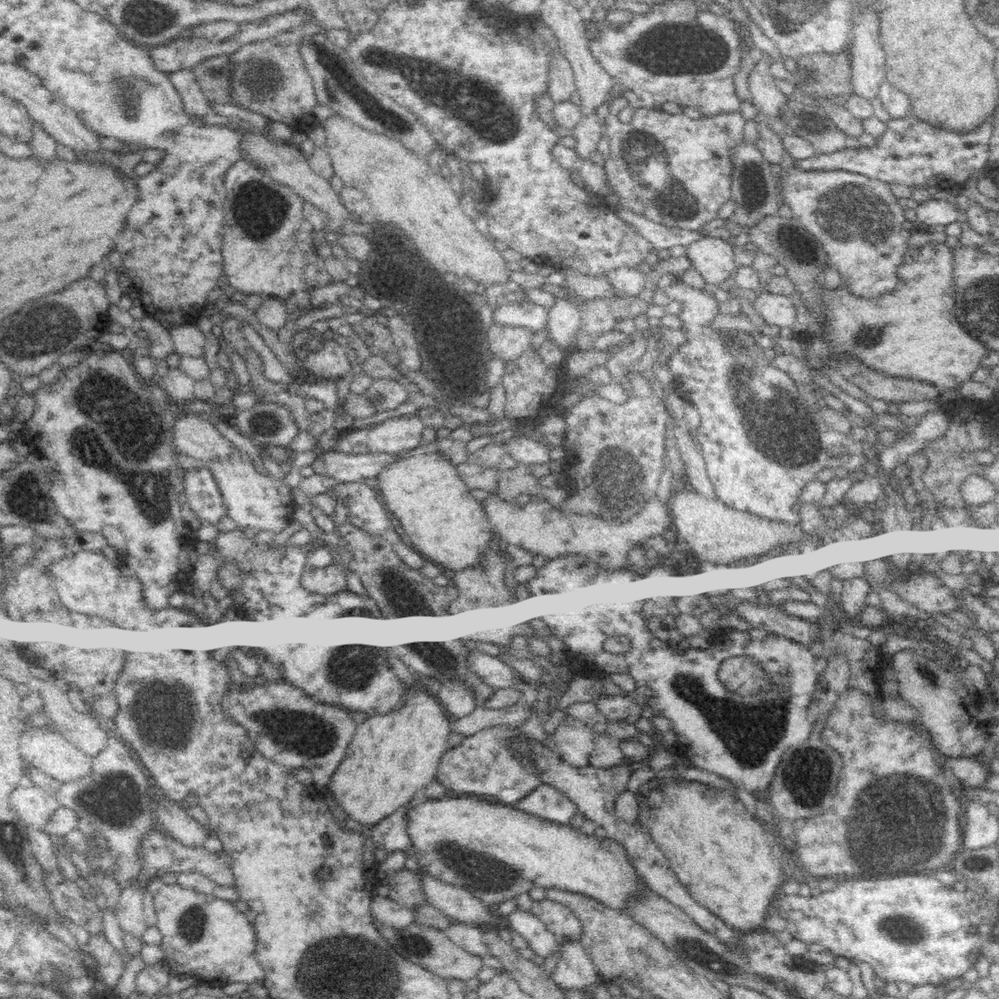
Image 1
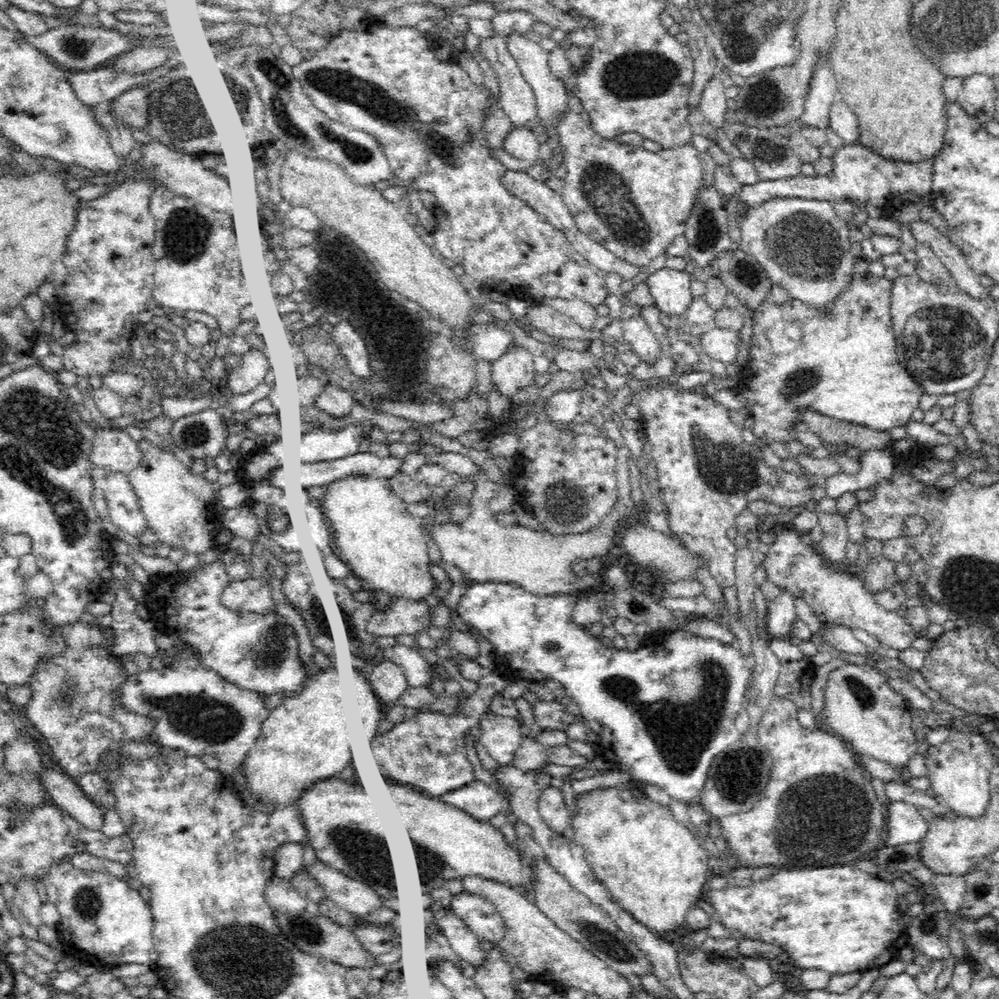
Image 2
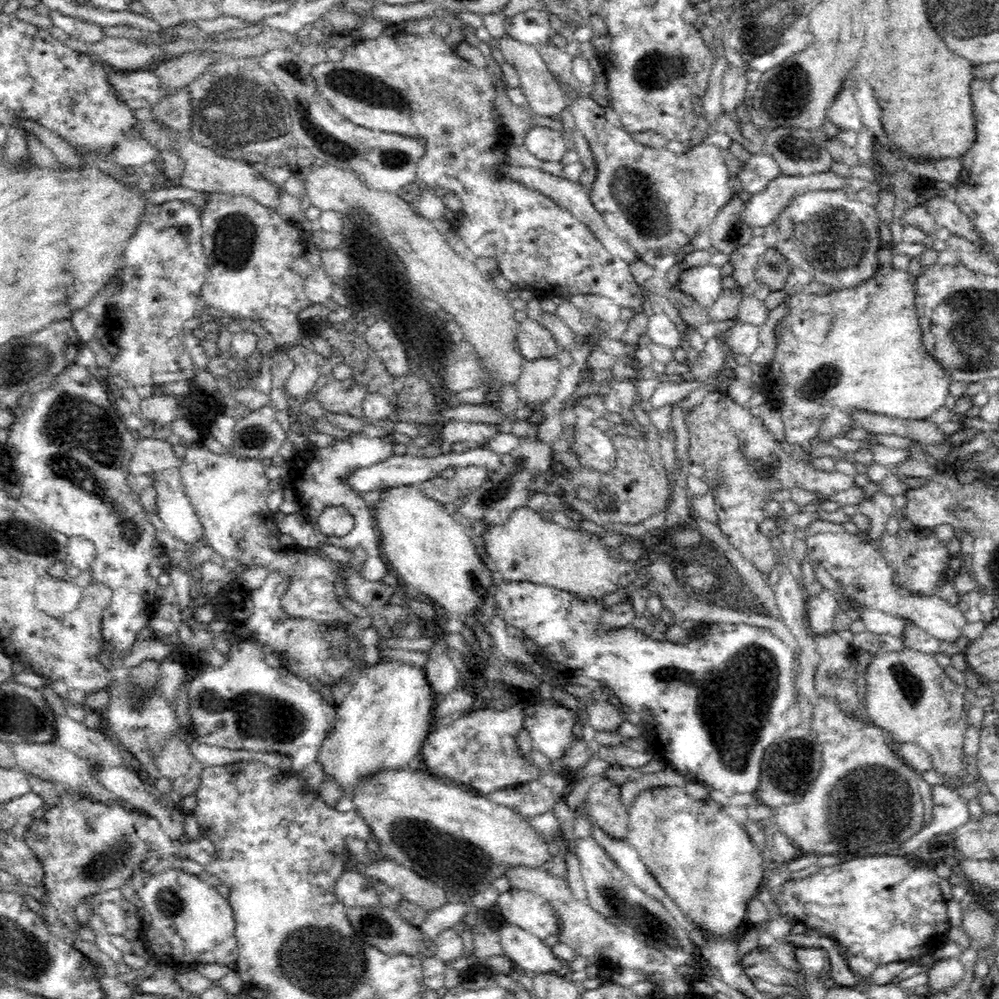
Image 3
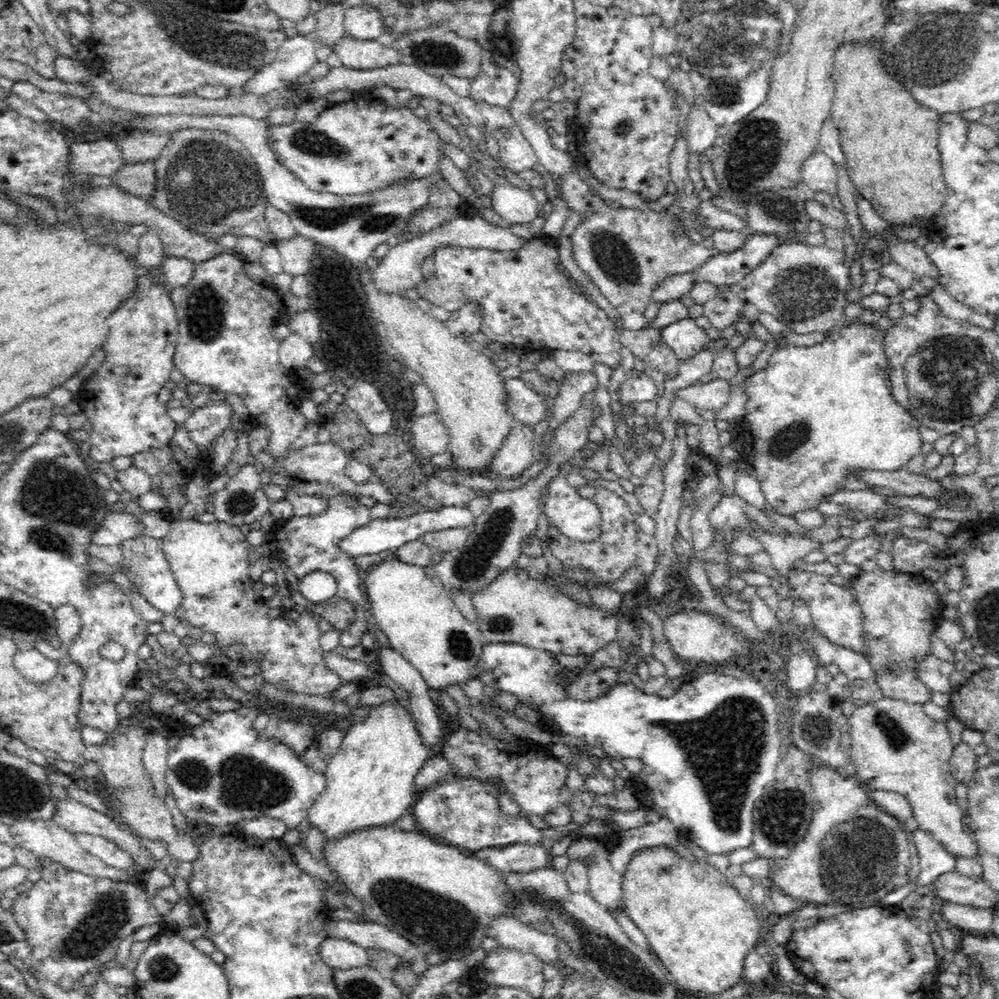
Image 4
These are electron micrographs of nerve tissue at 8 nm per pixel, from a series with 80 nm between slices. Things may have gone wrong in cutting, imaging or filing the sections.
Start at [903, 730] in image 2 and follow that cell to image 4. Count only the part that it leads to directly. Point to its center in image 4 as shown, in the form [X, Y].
[895, 748]

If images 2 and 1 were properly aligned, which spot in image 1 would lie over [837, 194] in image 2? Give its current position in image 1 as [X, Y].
[886, 171]

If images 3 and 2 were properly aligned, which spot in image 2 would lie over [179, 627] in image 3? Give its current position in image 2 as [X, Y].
[113, 624]

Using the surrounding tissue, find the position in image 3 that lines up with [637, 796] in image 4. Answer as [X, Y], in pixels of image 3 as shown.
[649, 741]

